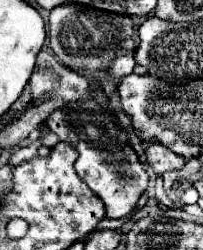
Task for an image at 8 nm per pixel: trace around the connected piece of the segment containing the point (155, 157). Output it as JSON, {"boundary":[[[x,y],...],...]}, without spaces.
{"boundary":[[[153,139],[149,143],[149,147],[145,149],[147,153],[147,163],[151,165],[151,169],[157,175],[163,175],[171,169],[181,169],[185,165],[185,161],[181,159],[181,155],[175,155],[169,147],[165,147],[163,143],[159,143],[157,139]]]}

